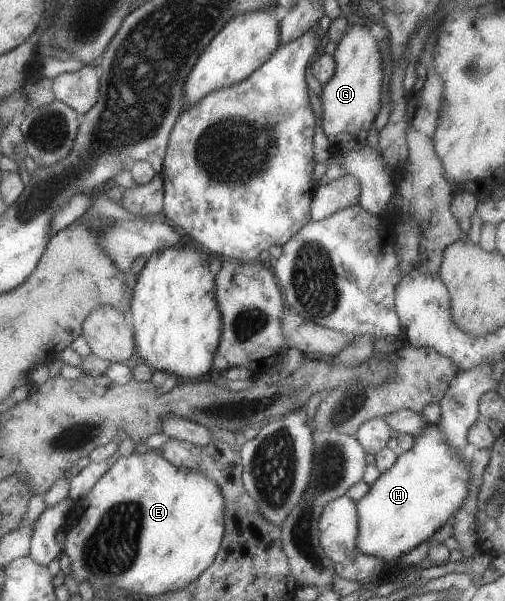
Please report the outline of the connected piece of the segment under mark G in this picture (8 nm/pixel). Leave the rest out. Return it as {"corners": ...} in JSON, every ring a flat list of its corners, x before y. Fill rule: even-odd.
{"corners":[[359,25,350,26,344,37,336,44,333,76,321,86,318,96,321,102,321,130,328,140,331,156,341,156,365,142,367,132,382,104,382,56,376,44,376,36]]}

